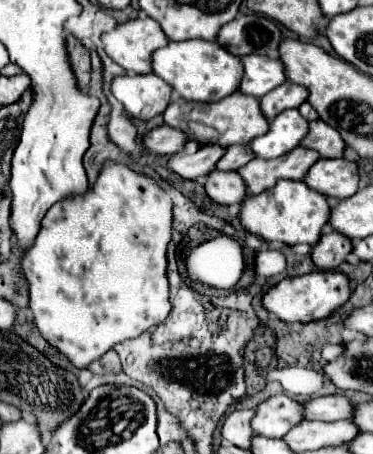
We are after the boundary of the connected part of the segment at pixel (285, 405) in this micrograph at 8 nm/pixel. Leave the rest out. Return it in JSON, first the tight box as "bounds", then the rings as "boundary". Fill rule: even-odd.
{"bounds":[251,394,303,438],"boundary":[[[277,394],[259,404],[251,426],[255,434],[267,438],[283,438],[293,426],[301,424],[303,420],[303,404],[295,398],[289,398],[287,394]]]}

